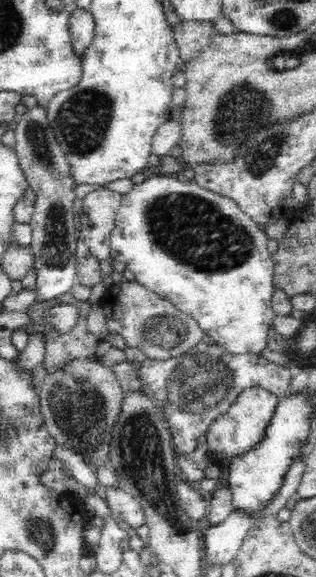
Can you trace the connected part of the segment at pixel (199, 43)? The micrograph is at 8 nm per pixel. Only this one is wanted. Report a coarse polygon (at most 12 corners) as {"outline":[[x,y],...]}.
{"outline":[[181,21],[173,30],[185,64],[211,44],[210,21]]}

